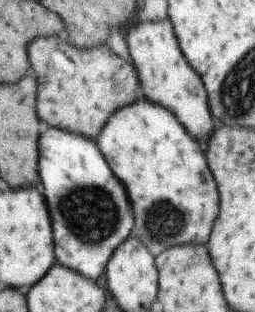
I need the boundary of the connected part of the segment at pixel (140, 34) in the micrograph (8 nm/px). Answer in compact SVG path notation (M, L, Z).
M169 19L142 24L139 22L126 29L124 34L144 97L173 112L195 140L203 142L204 146L207 145L216 129L216 120L208 106L204 83L200 75L187 63L175 37L172 23Z

